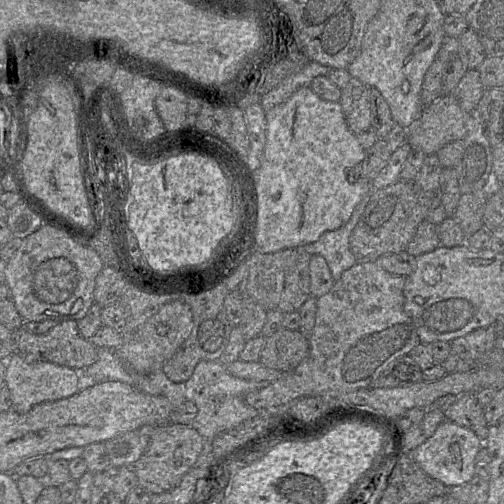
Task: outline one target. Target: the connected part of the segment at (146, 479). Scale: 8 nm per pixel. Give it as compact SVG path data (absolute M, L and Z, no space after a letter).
M182 424L154 427L148 446L134 467L138 486L152 495L159 495L177 486L192 468L204 448L204 439L195 429Z

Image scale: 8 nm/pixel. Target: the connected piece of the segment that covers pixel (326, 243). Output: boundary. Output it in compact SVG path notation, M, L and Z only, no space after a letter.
M365 196L357 204L346 224L336 230L325 232L318 241L304 246L309 255L320 255L326 260L334 281L358 262L350 249L349 240L370 196Z

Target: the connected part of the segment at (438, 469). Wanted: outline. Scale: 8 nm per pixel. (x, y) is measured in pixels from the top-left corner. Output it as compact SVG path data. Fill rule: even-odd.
M445 420L430 438L412 451L412 459L424 473L453 488L468 483L475 476L475 459L483 445L472 430Z

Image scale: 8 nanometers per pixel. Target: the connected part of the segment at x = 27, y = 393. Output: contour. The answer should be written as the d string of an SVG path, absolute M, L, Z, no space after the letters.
M14 352L6 360L5 386L10 391L12 410L19 414L30 411L44 402L53 402L68 398L83 388L83 378L79 371L50 362L33 361Z

